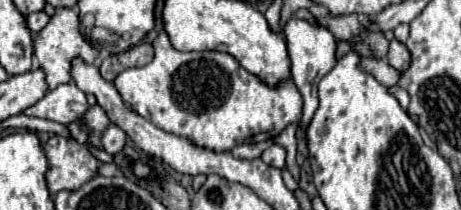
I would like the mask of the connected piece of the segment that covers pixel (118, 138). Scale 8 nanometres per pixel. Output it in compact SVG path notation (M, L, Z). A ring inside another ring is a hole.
M111 124L111 128L107 128L107 132L103 134L105 152L107 154L119 154L125 148L125 140L127 140L127 134L119 126Z

